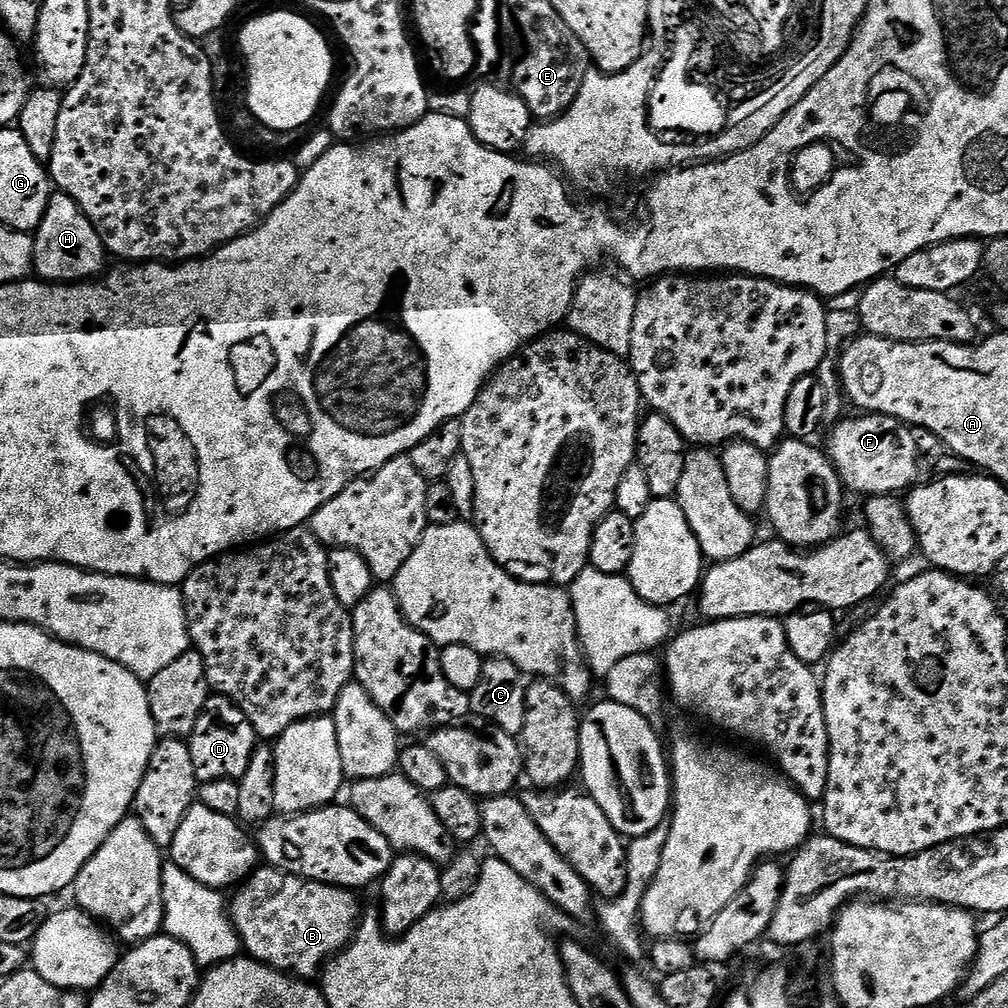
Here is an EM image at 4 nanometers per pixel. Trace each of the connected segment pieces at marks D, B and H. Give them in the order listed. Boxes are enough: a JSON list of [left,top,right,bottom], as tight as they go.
[[187,694,258,784],[230,866,362,978],[32,191,106,284]]

